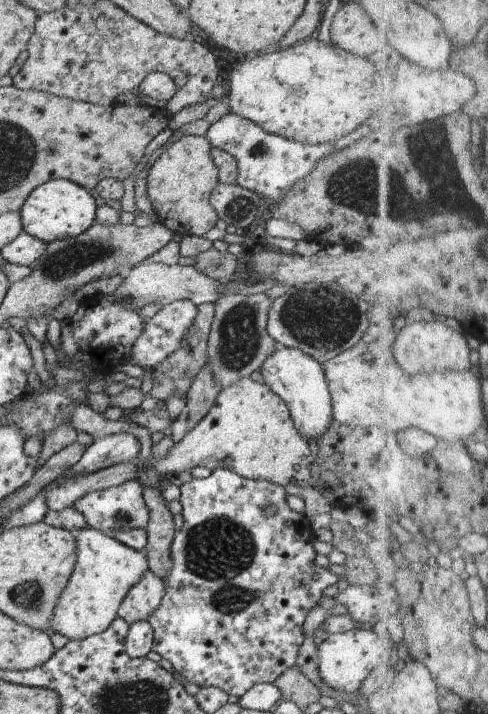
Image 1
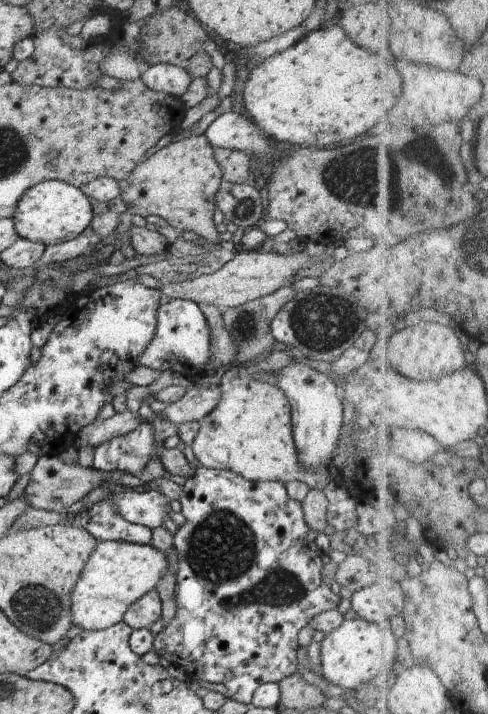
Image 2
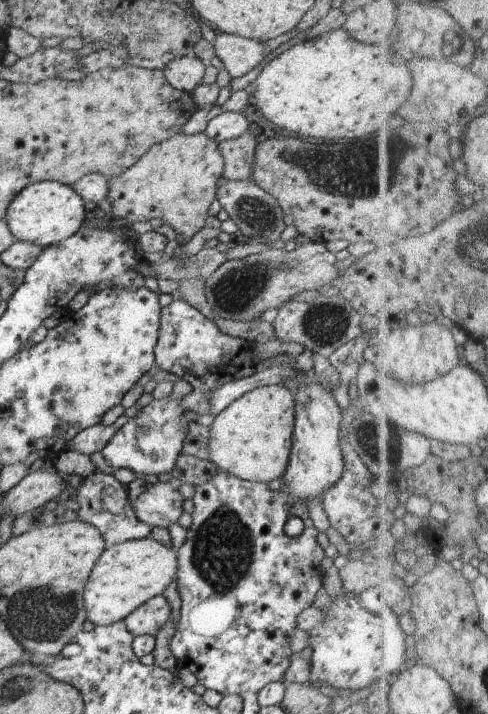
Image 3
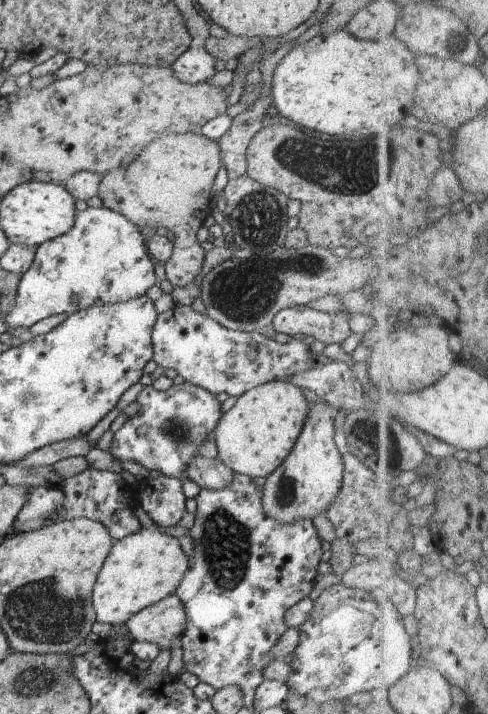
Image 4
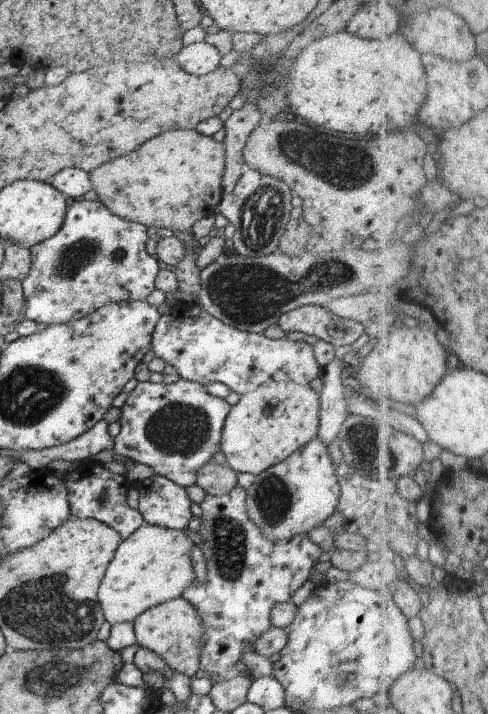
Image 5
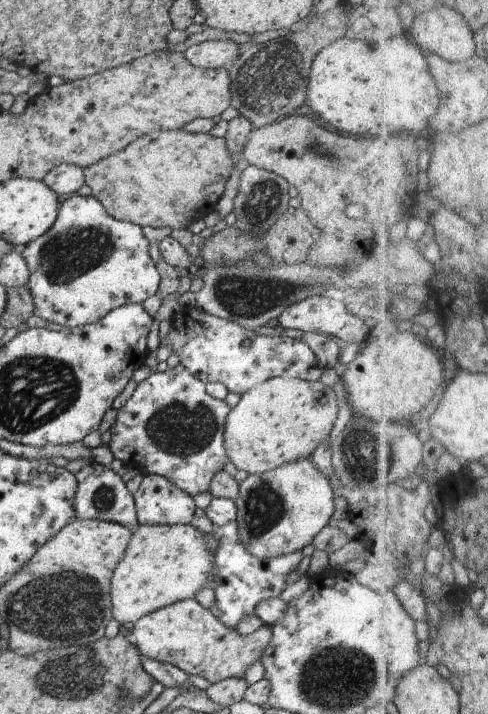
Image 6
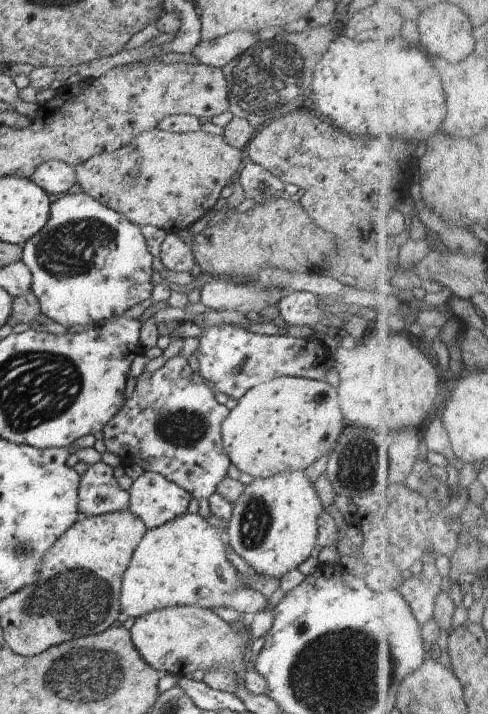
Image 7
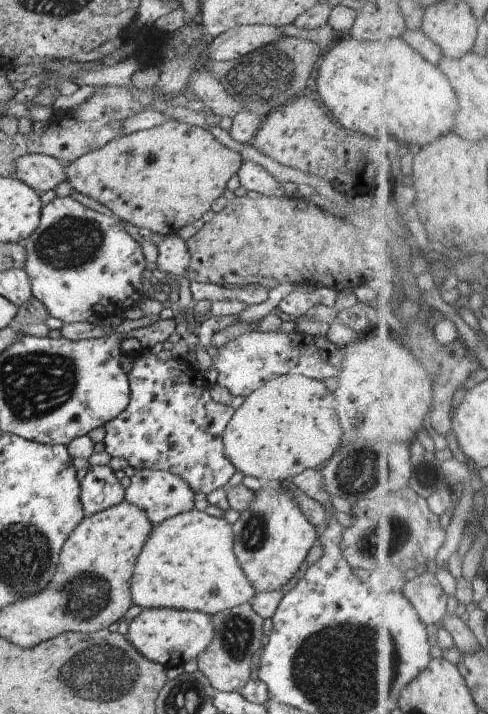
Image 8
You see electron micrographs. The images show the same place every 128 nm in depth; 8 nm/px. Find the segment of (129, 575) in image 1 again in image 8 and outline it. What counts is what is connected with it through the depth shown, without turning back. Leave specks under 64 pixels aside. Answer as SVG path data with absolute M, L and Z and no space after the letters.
M196 509L182 512L154 525L133 569L130 582L133 605L142 609L181 609L216 615L218 612L251 603L257 591L242 571L233 552L233 543L232 524L223 517L215 518Z

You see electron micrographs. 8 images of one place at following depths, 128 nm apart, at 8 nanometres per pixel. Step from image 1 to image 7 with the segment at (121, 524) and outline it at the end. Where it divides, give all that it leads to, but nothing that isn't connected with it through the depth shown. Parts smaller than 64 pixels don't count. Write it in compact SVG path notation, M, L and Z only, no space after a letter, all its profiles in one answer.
M146 471L129 490L129 512L148 529L185 516L191 495L159 473Z

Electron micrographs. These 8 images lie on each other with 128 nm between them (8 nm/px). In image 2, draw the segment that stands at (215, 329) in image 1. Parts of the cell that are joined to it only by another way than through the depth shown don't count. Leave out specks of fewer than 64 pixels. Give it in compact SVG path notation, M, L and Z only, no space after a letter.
M292 286L282 287L270 294L270 296L263 296L258 300L246 302L238 308L228 308L222 313L222 320L224 326L231 334L232 338L236 340L236 356L237 361L233 366L243 366L246 362L264 356L264 354L271 354L274 351L274 335L272 334L270 323L274 320L276 314L284 304L292 300L296 296L296 291Z

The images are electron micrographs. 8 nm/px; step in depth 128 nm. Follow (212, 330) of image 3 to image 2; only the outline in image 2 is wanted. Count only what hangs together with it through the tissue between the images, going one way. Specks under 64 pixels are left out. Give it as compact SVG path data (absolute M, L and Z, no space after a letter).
M172 299L158 309L154 338L142 352L138 360L140 366L165 372L179 370L188 364L192 366L194 374L198 374L198 370L199 374L204 372L212 352L209 350L210 328L199 306L190 299Z

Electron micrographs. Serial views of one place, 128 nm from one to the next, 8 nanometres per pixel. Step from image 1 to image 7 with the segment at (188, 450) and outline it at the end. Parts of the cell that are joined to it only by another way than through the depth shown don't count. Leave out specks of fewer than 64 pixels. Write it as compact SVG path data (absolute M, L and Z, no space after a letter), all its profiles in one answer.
M281 376L251 388L222 423L224 452L241 472L254 479L265 479L285 472L304 471L324 454L329 454L344 427L336 387L326 381L304 377Z

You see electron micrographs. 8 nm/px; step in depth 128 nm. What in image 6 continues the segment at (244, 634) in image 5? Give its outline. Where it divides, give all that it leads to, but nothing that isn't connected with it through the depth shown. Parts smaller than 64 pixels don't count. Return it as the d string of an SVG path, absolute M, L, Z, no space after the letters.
M214 497L210 500L208 508L204 510L206 517L212 522L212 534L218 542L218 548L213 554L215 563L216 601L212 604L211 614L227 625L227 628L236 629L239 622L249 614L255 614L256 606L267 599L280 597L287 588L288 575L304 562L304 552L298 551L272 559L260 559L253 556L240 541L237 522L237 509L234 500L227 497Z

